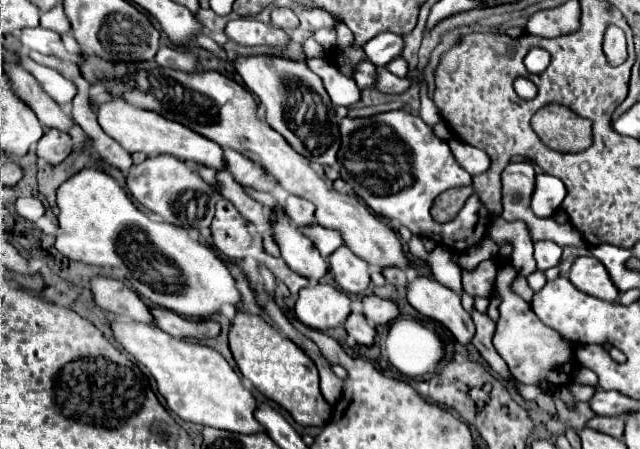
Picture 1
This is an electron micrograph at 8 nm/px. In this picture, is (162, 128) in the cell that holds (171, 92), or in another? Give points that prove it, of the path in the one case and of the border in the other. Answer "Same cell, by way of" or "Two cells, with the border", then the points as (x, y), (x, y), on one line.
Two cells, with the border (128, 102), (136, 104), (141, 108), (161, 113), (161, 116), (180, 122), (187, 126), (187, 128), (192, 128), (201, 136)

